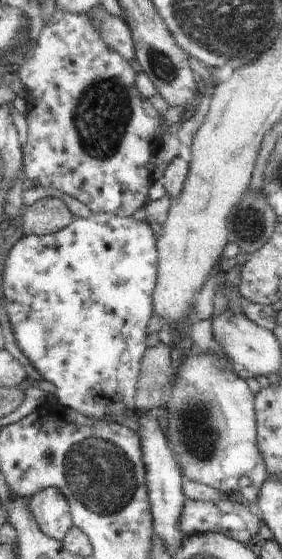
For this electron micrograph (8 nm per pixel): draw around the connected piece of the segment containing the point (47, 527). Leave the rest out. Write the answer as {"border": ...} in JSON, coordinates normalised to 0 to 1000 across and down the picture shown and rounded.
{"border":[[[202,875],[128,880],[103,893],[103,909],[142,950],[209,970],[259,941],[245,900]]]}

